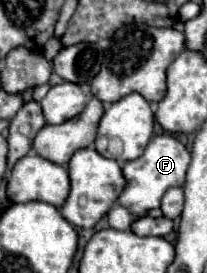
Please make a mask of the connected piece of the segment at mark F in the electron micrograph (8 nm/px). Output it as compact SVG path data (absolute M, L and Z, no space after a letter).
M170 134L154 136L140 158L130 160L122 166L122 172L126 178L126 188L122 190L118 204L124 206L136 218L146 216L152 208L160 208L160 200L168 188L184 186L188 164L190 164L190 154L182 142L178 142Z

